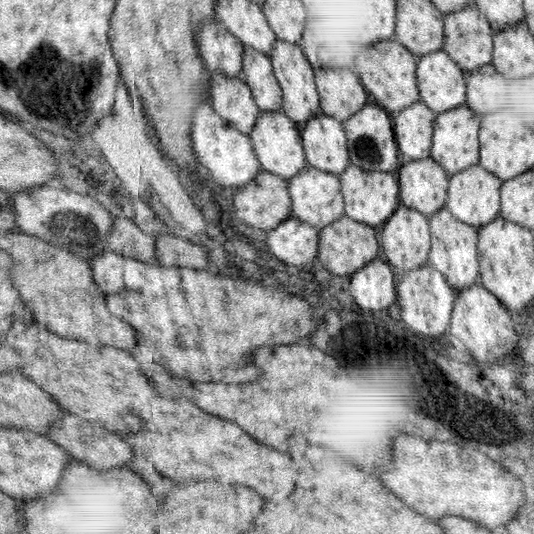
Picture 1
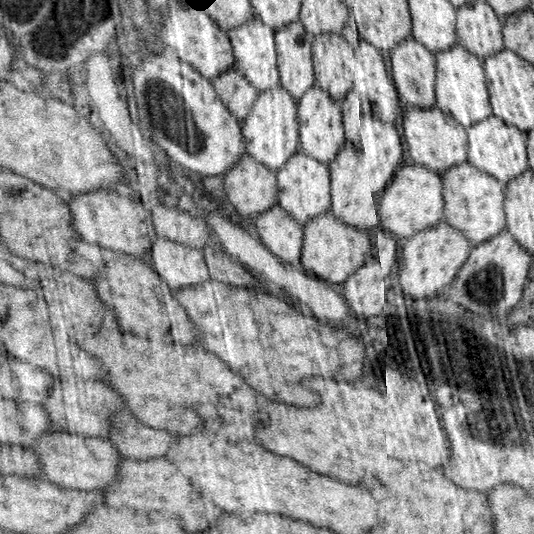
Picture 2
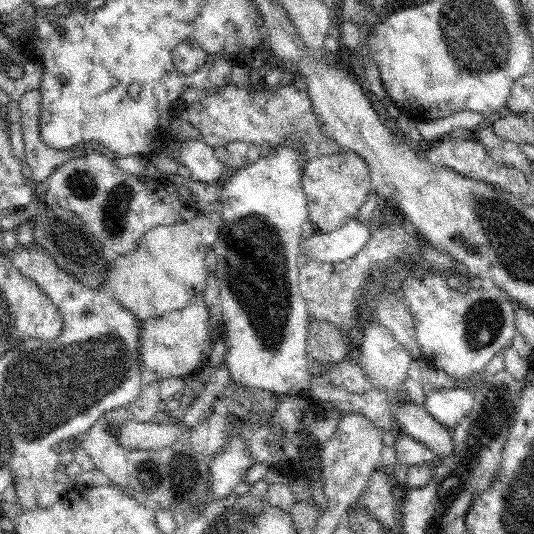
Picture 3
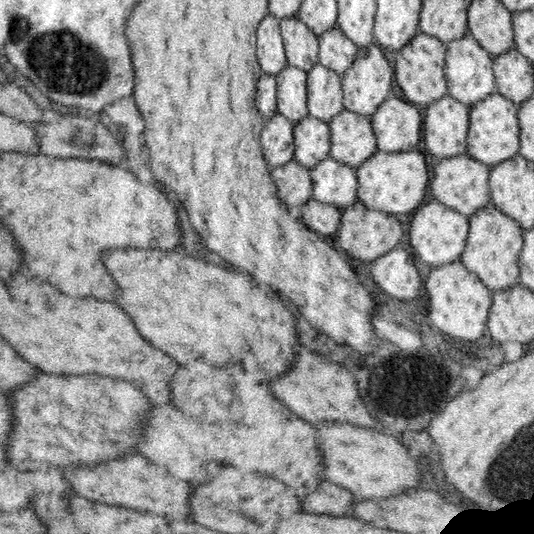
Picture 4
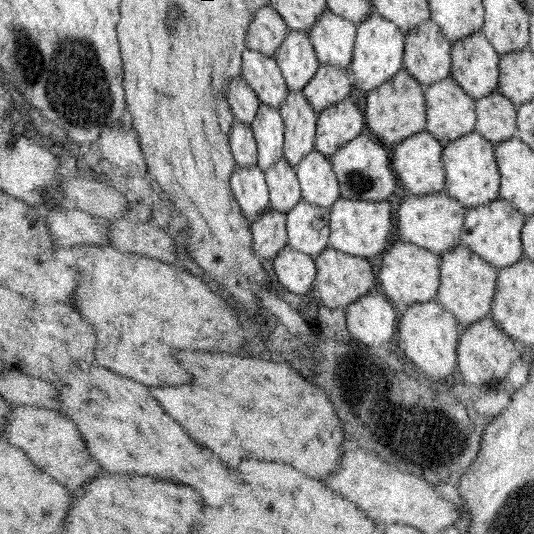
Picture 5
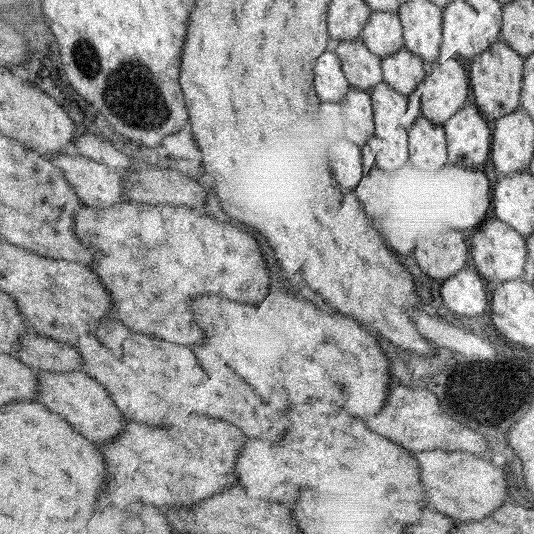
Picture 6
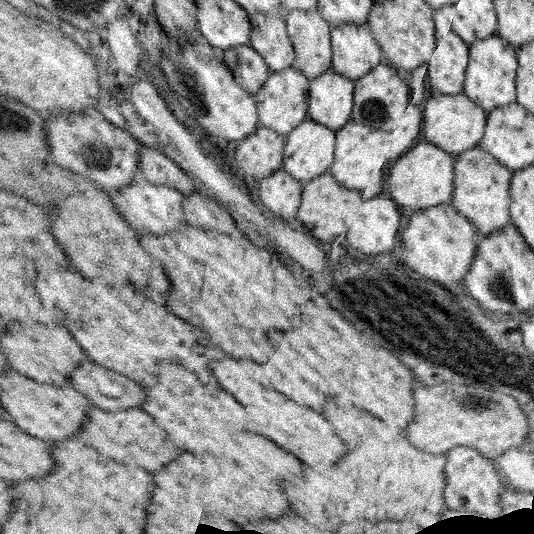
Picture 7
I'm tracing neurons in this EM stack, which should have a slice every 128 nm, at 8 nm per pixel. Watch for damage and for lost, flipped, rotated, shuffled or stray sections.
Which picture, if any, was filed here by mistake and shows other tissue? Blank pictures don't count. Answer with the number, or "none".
3

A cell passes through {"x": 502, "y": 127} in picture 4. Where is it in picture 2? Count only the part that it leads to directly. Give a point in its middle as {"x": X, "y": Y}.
{"x": 463, "y": 95}

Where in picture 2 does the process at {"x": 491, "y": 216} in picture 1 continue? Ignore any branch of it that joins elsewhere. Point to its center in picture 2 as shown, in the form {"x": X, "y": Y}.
{"x": 497, "y": 148}

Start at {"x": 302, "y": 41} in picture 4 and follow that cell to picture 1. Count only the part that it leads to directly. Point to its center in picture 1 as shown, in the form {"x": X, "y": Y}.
{"x": 242, "y": 14}

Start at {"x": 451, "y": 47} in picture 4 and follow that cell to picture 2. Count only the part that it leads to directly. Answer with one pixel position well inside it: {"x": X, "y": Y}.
{"x": 434, "y": 19}

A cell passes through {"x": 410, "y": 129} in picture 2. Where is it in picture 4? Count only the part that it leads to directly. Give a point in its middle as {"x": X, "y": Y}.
{"x": 462, "y": 181}

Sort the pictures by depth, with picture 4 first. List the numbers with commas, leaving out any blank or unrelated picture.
4, 6, 5, 1, 7, 2

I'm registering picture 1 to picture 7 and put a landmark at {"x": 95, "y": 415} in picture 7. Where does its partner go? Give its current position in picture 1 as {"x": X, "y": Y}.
{"x": 101, "y": 481}

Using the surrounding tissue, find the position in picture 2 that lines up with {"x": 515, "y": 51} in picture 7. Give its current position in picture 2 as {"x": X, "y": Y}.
{"x": 487, "y": 73}

